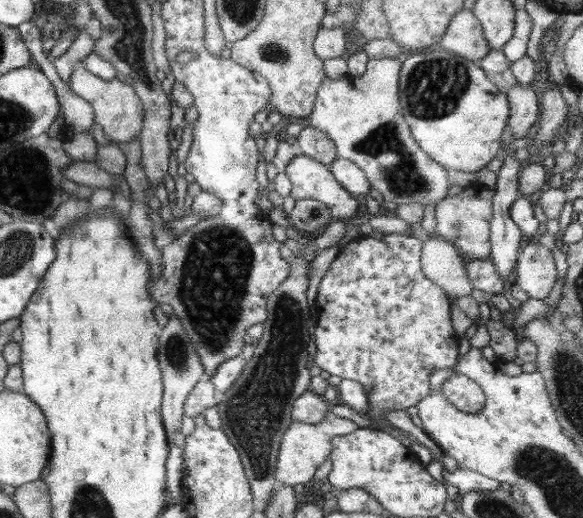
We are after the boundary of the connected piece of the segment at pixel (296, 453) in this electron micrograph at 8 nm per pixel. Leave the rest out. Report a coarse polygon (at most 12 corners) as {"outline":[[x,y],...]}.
{"outline":[[329,412],[321,423],[292,421],[275,477],[296,486],[314,479],[331,441],[359,427]]}

